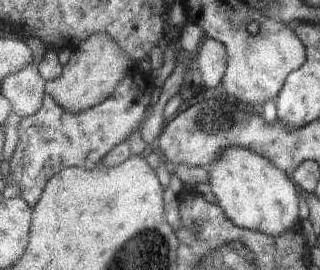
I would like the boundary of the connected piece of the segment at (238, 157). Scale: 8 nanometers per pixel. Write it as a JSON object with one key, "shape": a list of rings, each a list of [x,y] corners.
{"shape":[[[225,148],[208,168],[216,203],[241,228],[281,236],[299,222],[299,190],[273,161],[247,148]]]}

